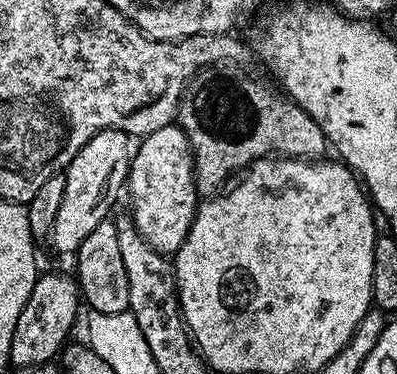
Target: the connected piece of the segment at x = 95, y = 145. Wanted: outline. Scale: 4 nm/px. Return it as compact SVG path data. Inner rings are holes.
M102 130L82 145L80 152L71 160L64 173L64 201L60 203L60 212L50 226L48 242L51 242L62 254L73 255L84 244L84 239L92 233L92 228L107 217L114 197L126 185L126 176L130 172L132 142L123 130Z

